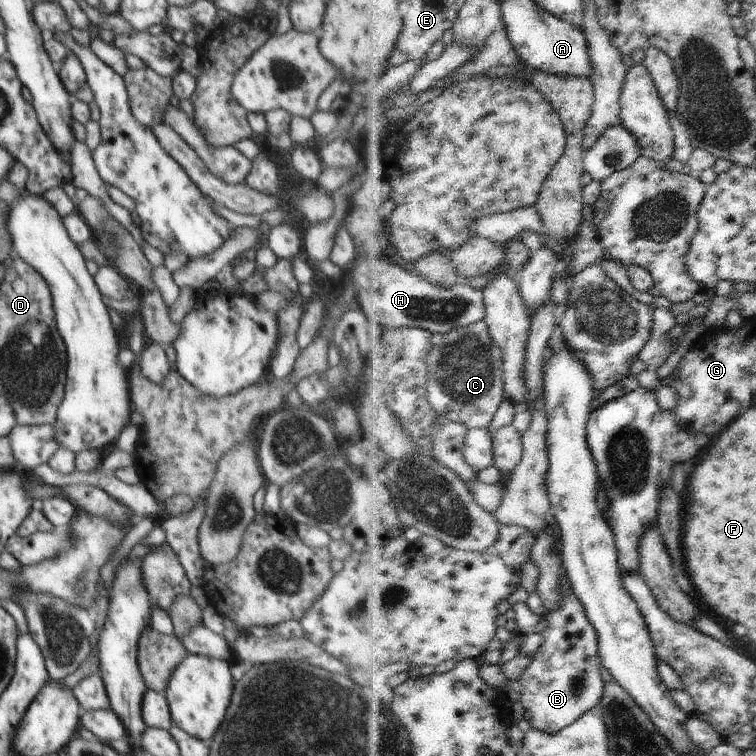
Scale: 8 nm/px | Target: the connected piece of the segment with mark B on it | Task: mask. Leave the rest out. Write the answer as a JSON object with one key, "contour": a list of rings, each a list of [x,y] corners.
{"contour":[[[567,574],[563,578],[562,604],[561,609],[552,614],[552,628],[546,632],[544,648],[539,650],[534,662],[520,676],[523,685],[521,702],[525,707],[525,719],[532,724],[532,728],[551,735],[557,735],[572,726],[585,714],[600,705],[608,683],[602,678],[602,670],[600,670],[603,660],[600,654],[599,632],[590,620],[583,600],[575,593],[574,586]]]}

